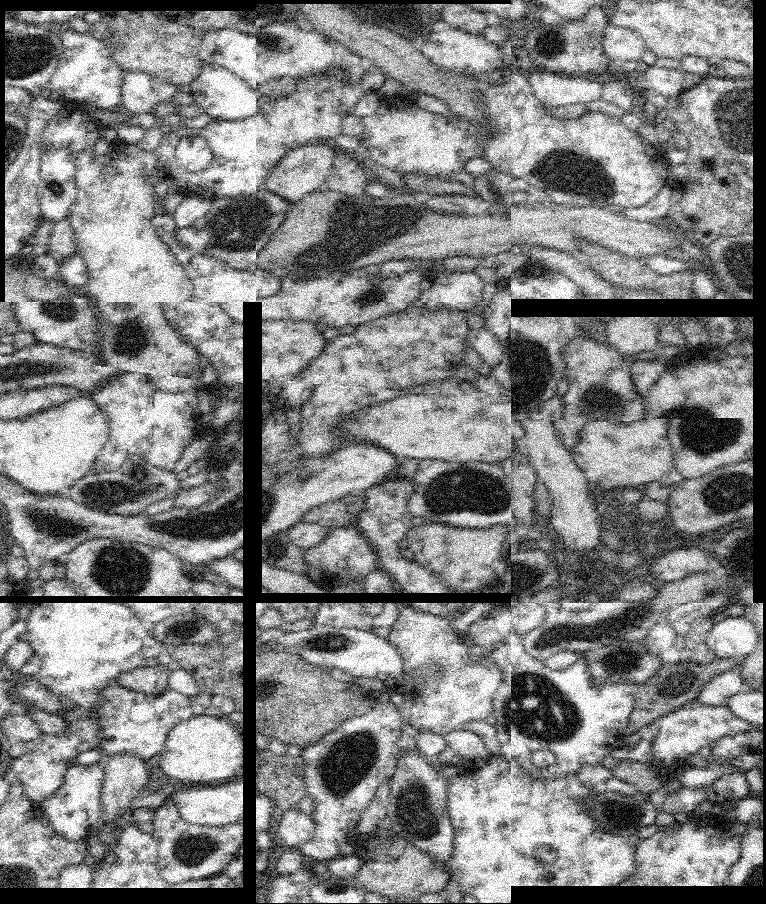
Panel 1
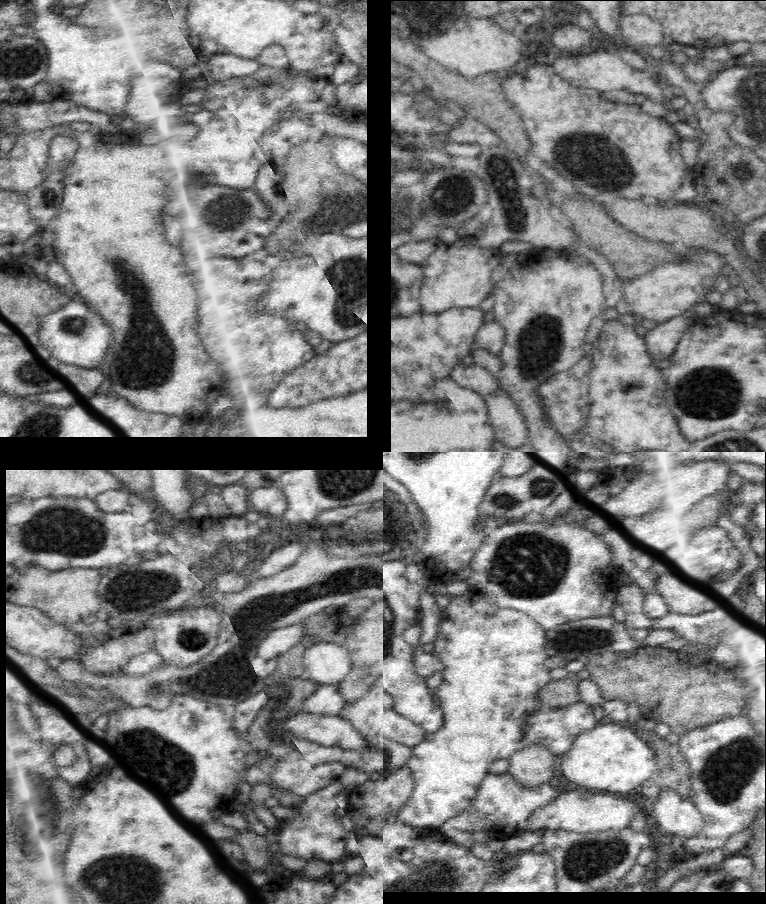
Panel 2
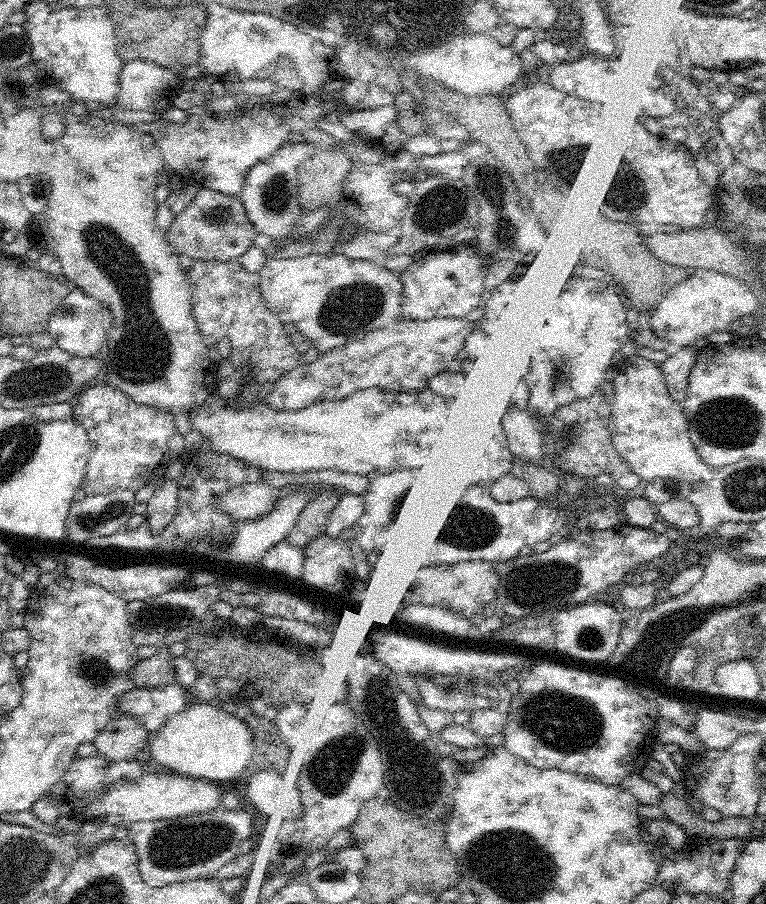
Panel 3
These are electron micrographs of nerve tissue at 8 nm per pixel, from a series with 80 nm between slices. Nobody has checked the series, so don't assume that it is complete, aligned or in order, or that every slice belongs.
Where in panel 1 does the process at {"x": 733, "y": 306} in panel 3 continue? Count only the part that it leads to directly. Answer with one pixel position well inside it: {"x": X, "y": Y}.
{"x": 633, "y": 332}

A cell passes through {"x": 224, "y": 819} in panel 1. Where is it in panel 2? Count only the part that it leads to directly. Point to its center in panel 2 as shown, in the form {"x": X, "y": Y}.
{"x": 574, "y": 811}

